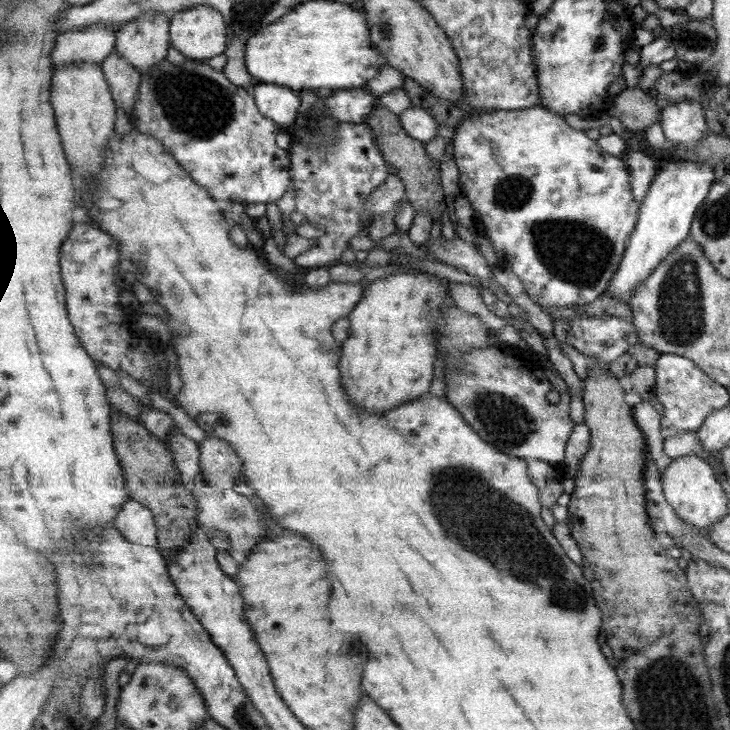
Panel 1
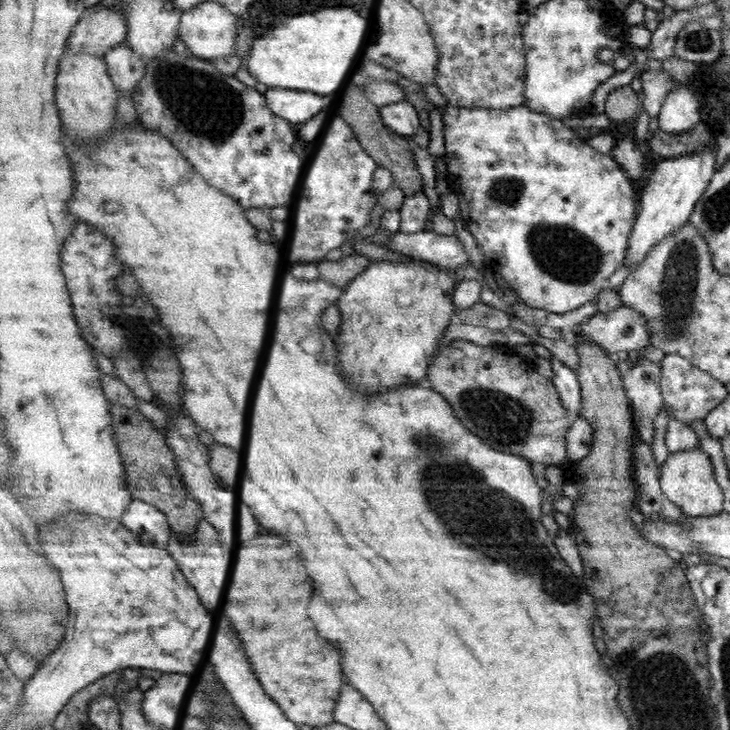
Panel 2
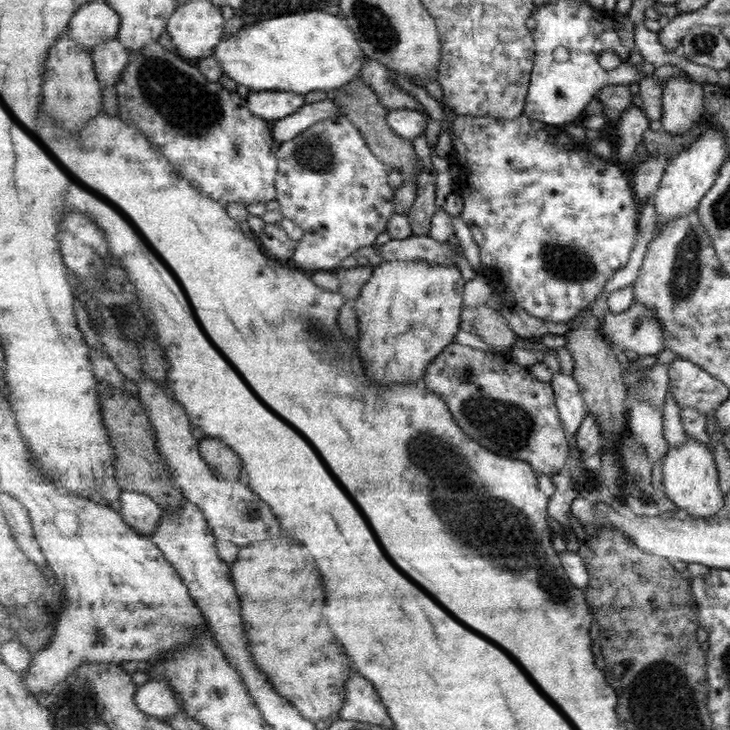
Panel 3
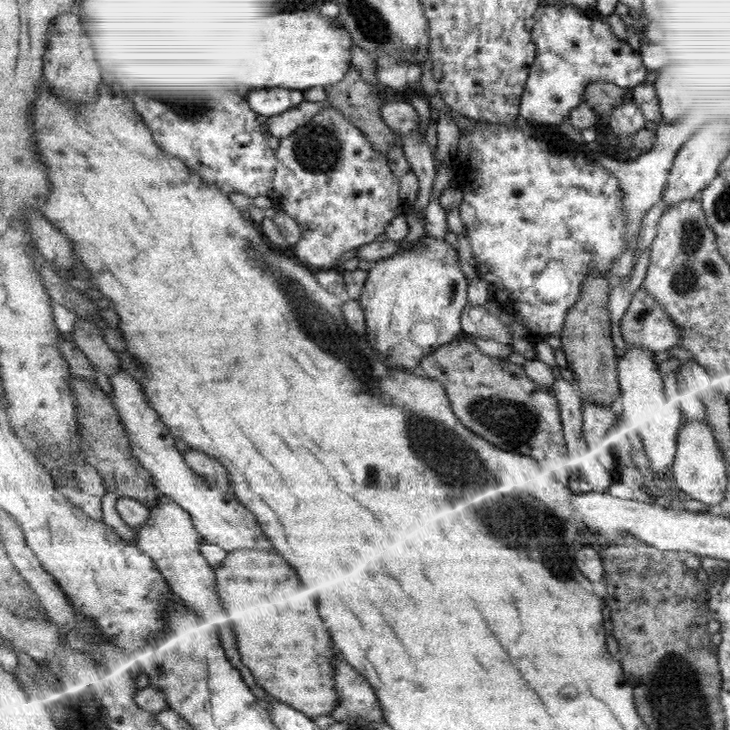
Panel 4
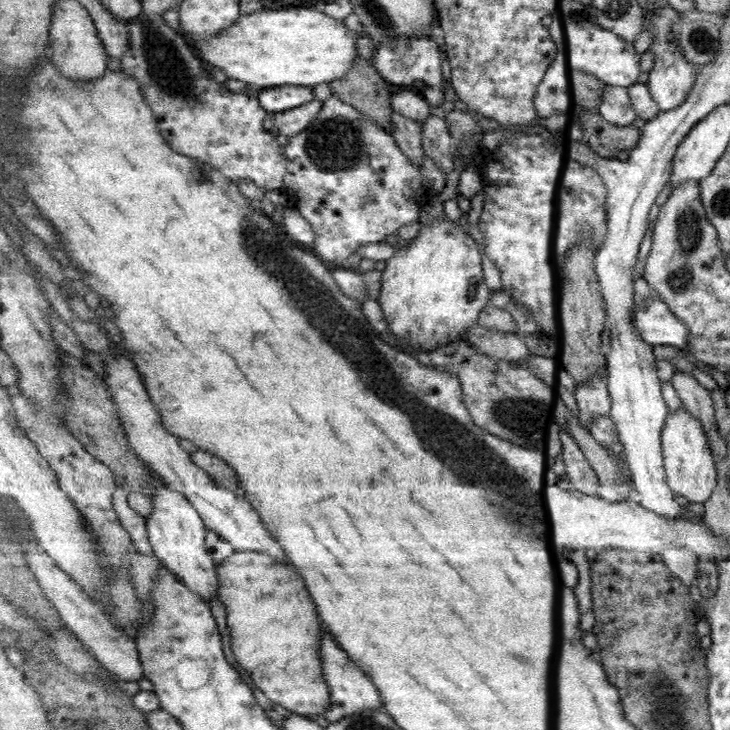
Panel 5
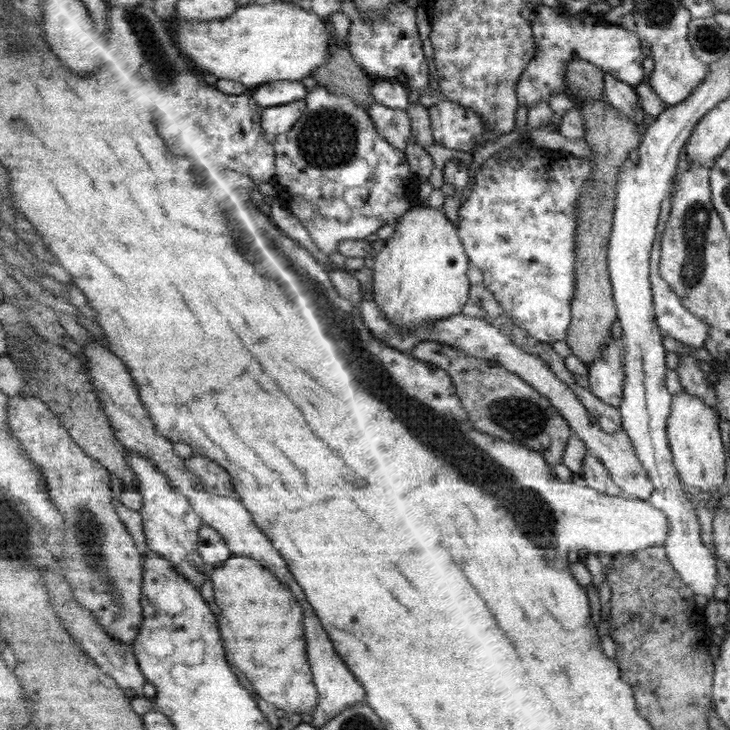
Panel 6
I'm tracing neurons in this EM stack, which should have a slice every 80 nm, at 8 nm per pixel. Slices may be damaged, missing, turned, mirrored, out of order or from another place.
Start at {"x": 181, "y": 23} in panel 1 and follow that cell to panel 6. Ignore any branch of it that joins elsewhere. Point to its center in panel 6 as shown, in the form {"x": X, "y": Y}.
{"x": 204, "y": 2}

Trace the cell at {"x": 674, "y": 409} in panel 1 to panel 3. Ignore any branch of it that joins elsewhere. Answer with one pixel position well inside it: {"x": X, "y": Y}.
{"x": 691, "y": 385}

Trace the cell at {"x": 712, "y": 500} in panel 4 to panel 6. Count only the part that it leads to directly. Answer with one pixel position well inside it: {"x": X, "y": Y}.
{"x": 697, "y": 443}

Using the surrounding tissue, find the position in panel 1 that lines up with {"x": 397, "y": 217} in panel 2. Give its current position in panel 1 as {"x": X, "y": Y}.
{"x": 408, "y": 220}

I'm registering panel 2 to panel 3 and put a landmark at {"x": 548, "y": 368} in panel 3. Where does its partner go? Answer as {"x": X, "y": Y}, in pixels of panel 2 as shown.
{"x": 547, "y": 363}

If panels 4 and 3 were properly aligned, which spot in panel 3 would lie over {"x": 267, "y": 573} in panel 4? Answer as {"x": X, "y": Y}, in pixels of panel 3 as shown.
{"x": 276, "y": 566}

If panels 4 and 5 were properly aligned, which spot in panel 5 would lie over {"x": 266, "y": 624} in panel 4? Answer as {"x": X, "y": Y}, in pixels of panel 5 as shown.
{"x": 267, "y": 626}

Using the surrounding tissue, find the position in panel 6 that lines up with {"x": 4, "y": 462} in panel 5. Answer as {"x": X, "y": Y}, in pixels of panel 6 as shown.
{"x": 3, "y": 465}

